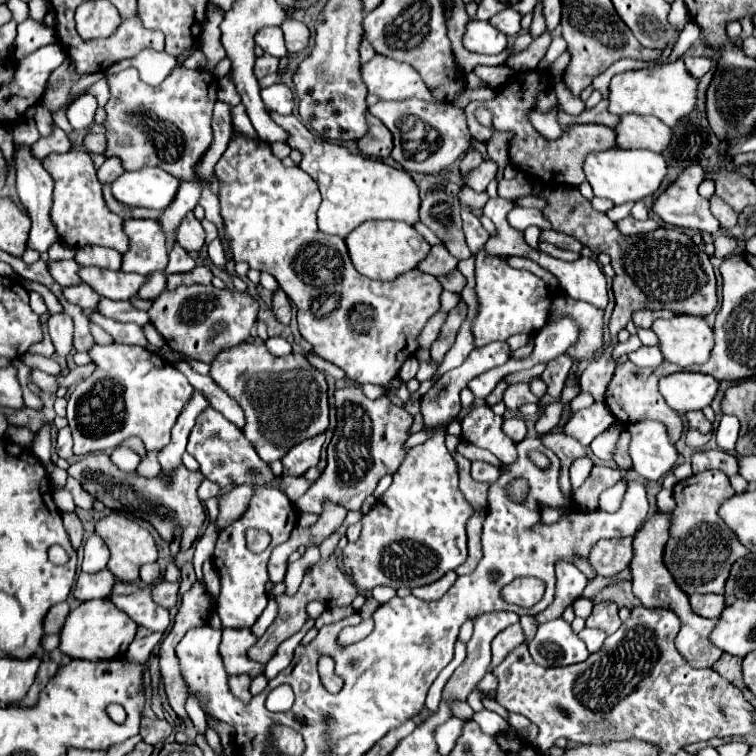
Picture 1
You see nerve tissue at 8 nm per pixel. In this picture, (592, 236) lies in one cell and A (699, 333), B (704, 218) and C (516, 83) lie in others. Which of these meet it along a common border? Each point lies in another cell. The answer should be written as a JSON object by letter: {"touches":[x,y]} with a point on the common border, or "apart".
{"A":{"touches":[690,314]},"B":{"touches":[674,226]},"C":{"touches":[570,185]}}

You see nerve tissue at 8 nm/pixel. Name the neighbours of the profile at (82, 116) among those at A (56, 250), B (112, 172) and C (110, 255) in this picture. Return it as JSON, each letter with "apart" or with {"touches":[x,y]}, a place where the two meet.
{"A":"apart","B":"apart","C":"apart"}

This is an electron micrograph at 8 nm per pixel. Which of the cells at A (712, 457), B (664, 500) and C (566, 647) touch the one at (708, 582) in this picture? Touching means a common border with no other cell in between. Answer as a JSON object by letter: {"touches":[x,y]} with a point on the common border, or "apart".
{"A":{"touches":[712,469]},"B":{"touches":[675,502]},"C":"apart"}

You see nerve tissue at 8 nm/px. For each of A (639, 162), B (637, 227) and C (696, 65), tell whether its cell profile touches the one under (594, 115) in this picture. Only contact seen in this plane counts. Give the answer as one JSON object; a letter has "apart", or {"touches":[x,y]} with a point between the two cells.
{"A":"apart","B":"apart","C":"apart"}

